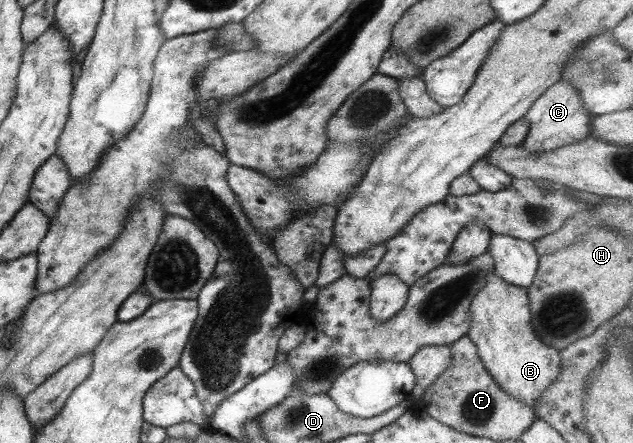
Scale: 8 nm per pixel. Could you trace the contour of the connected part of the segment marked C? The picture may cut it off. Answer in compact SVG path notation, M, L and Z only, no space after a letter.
M558 80L547 88L529 107L524 117L529 132L520 146L527 152L555 150L560 146L581 142L588 137L589 131L591 131L589 116L582 106L580 95L564 80Z

